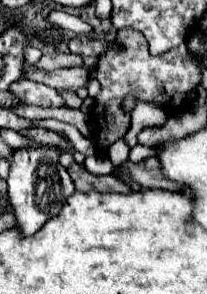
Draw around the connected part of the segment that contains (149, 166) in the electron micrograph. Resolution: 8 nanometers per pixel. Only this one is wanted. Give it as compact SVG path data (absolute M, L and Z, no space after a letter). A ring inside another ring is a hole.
M147 158L139 164L125 162L119 166L119 170L127 172L133 180L137 180L143 188L165 188L165 190L183 190L181 184L175 184L173 180L167 180L159 168L157 158Z

